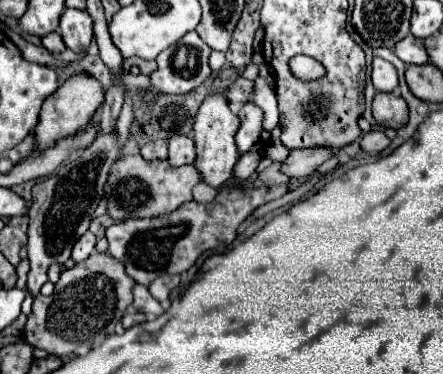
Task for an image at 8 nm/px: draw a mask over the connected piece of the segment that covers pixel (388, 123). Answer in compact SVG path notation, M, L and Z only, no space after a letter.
M378 92L372 102L374 120L386 128L402 128L408 122L408 104L398 94Z

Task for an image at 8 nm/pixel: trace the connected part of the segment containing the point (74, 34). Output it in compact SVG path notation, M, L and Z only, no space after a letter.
M66 8L58 28L66 48L72 52L86 52L92 42L92 18L86 10Z

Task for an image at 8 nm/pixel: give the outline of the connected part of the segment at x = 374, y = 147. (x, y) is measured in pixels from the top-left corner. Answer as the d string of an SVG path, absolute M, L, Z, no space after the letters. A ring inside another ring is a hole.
M368 132L368 134L364 134L362 138L360 138L360 146L362 146L362 150L366 150L366 152L382 152L386 146L390 144L390 140L386 138L386 134L384 132Z

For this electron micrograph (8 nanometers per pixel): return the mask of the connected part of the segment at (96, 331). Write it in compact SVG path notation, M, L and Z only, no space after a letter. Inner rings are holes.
M92 254L74 268L60 274L52 296L38 296L32 304L32 314L24 326L24 340L30 346L42 348L54 356L82 354L98 346L106 336L114 334L114 326L132 304L134 280L126 274L120 260L108 254Z

